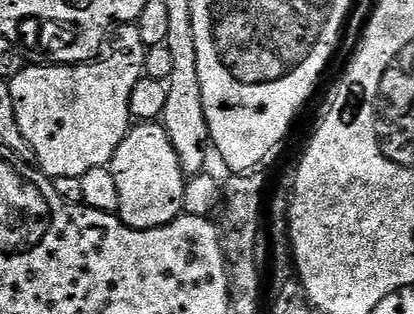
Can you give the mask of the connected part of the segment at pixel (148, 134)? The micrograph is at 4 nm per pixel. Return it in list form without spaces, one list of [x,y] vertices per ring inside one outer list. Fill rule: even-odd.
[[[135,123],[124,142],[120,142],[108,167],[116,178],[116,187],[120,193],[120,206],[116,215],[129,228],[163,228],[182,212],[182,199],[188,177],[182,171],[180,158],[161,123]]]

